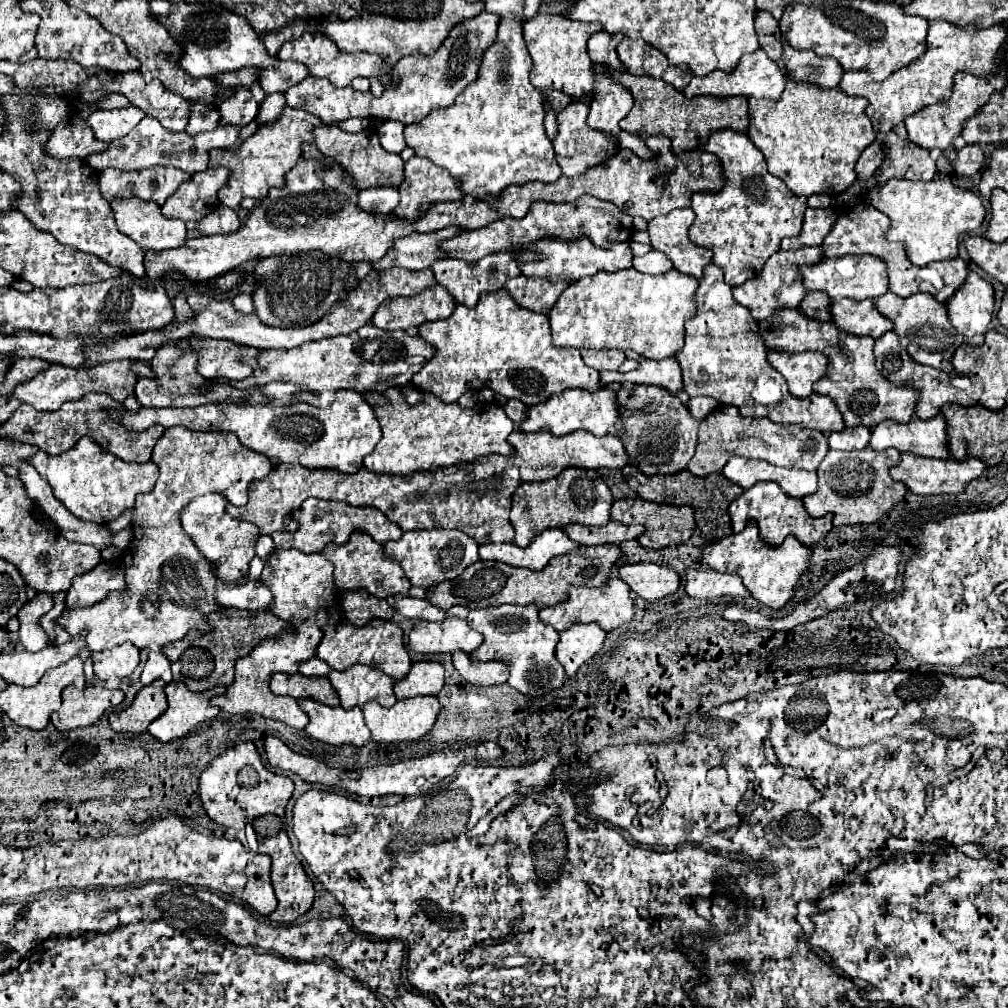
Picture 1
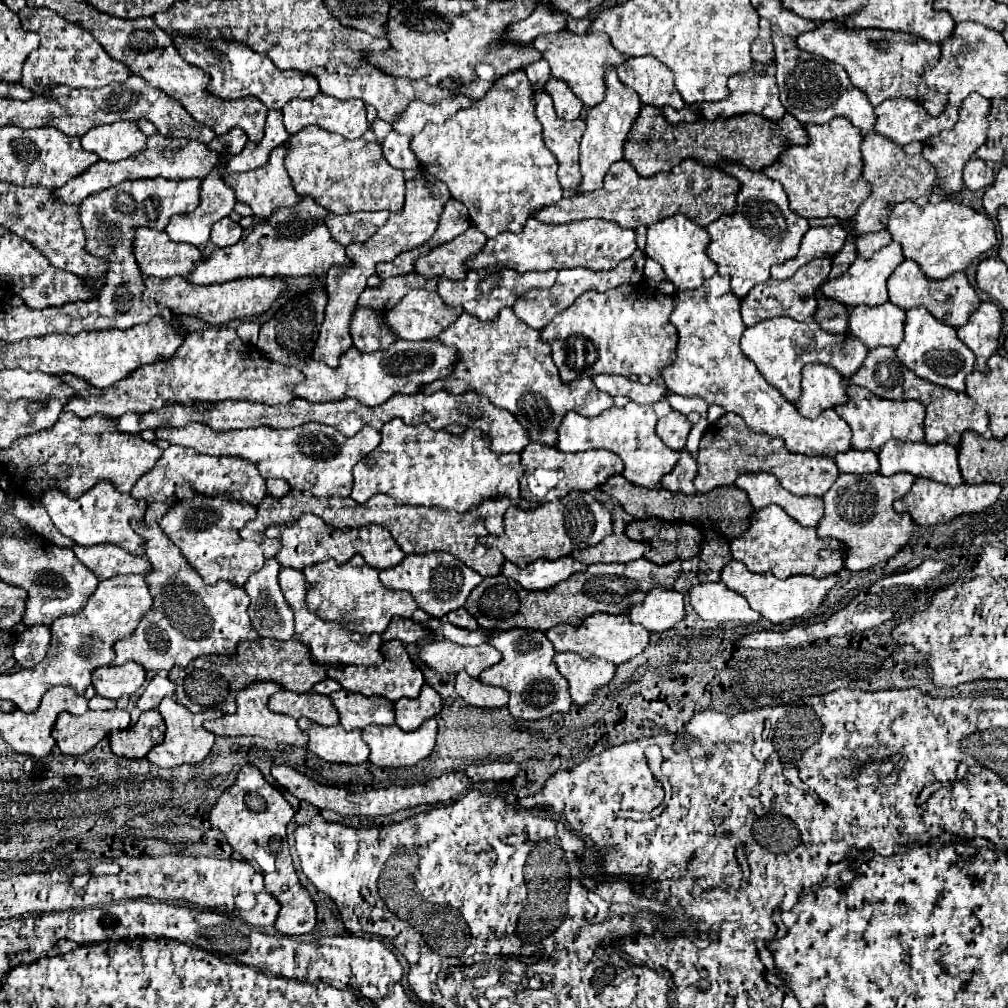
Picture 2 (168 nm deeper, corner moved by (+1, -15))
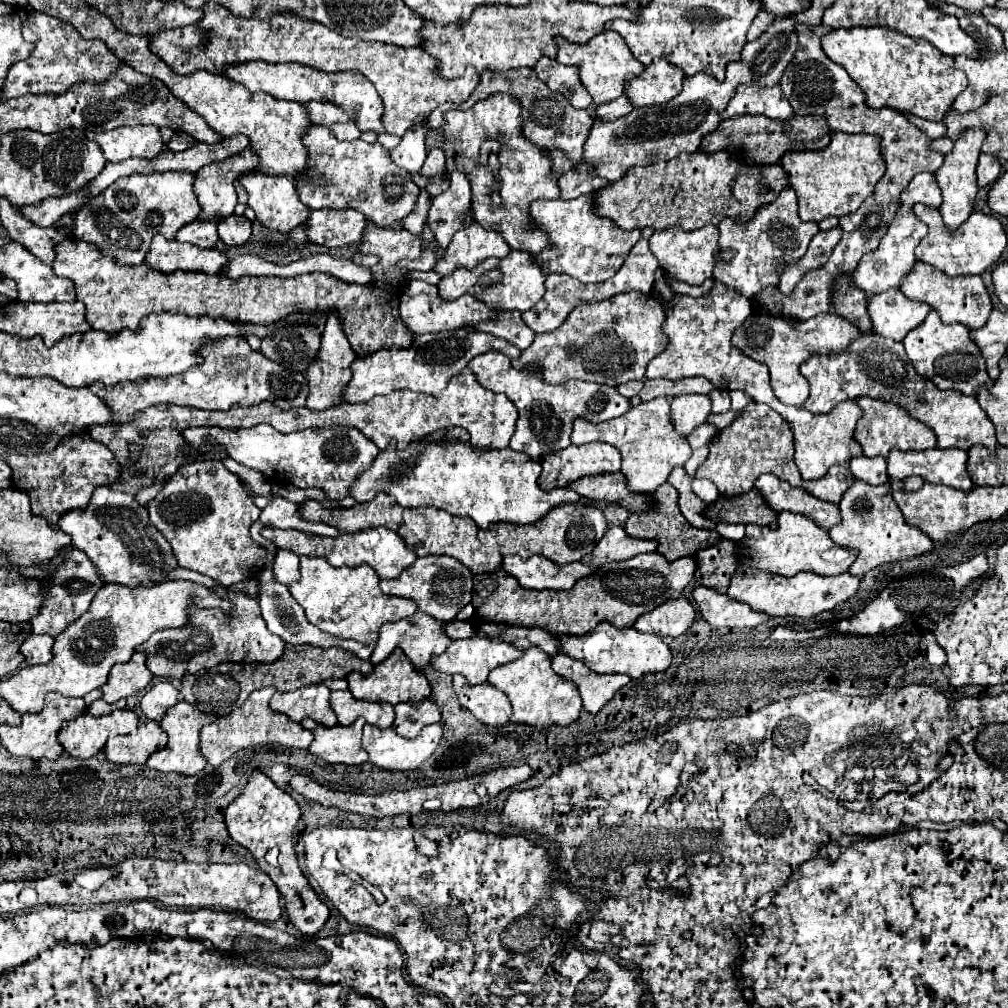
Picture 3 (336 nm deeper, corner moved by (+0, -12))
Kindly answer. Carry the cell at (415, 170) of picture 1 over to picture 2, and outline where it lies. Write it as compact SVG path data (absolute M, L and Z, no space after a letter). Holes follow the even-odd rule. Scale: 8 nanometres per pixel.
M420 172L416 178L406 182L406 202L404 202L402 212L390 214L388 222L382 228L378 228L378 232L374 236L370 236L366 242L362 242L362 244L356 242L356 244L346 246L346 254L350 256L350 260L354 260L354 264L350 264L350 268L330 268L330 272L328 272L328 278L326 278L328 304L324 310L324 324L322 324L320 336L318 336L314 352L312 352L314 360L320 360L320 362L328 364L330 368L338 366L342 352L346 352L352 346L352 338L348 332L352 308L356 306L358 296L364 292L366 280L374 274L374 266L378 262L390 262L400 252L418 248L420 244L428 242L432 238L432 232L438 228L438 220L440 220L442 208L448 198L450 198L450 192L444 182L440 182L440 180L428 182L428 174Z

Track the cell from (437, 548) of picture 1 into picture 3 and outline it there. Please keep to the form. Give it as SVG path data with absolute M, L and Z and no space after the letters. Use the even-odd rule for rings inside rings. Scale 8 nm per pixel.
M429 555L429 557L417 559L411 567L403 569L403 573L395 581L383 581L381 579L379 587L387 595L413 599L417 603L419 611L423 611L423 613L427 613L439 621L451 621L471 601L473 573L455 557Z

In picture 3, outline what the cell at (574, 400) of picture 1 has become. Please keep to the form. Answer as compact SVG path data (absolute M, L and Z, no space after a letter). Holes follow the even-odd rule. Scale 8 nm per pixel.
M665 397L639 403L637 407L631 407L625 415L603 421L603 423L591 423L585 419L575 419L571 443L573 445L585 445L591 441L603 441L619 449L623 457L623 473L627 479L627 485L635 493L653 493L659 485L663 485L677 465L685 465L687 457L691 455L691 447L687 445L685 437L677 437L673 431L673 425L669 421L669 401Z

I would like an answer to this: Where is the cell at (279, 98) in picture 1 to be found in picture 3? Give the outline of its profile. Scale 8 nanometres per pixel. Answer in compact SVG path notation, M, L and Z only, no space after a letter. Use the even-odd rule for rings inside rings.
M247 147L243 153L237 153L225 161L205 165L199 169L195 181L195 195L199 197L201 205L201 219L209 217L227 217L233 213L237 205L237 193L233 187L235 177L241 173L253 171L259 165L259 157Z

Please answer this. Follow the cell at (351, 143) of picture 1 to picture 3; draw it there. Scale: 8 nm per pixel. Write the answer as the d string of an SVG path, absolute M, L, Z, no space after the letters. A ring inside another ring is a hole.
M311 125L303 135L303 145L309 153L307 171L295 177L295 189L307 207L355 209L379 227L397 223L413 211L419 187L405 169L399 169L389 159L389 151L381 143L365 143L363 139L337 141L323 125Z

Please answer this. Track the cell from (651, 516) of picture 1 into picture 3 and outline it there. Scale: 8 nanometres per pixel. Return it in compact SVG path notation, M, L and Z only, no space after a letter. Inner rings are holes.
M668 482L660 485L653 493L653 501L655 501L655 509L649 513L633 513L629 515L627 523L625 523L625 531L631 537L639 537L639 539L655 539L659 543L657 553L663 555L667 561L677 561L681 557L693 557L699 549L707 549L711 545L715 545L715 541L721 539L721 535L717 531L707 531L707 529L695 529L679 511L677 505L677 493L675 488Z

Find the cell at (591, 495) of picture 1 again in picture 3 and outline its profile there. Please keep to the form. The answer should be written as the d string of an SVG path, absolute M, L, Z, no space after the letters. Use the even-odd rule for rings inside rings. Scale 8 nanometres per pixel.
M579 501L579 503L563 503L553 507L543 519L529 523L529 525L515 525L499 521L493 525L493 529L479 531L479 539L485 539L485 543L497 543L499 553L507 555L519 555L521 559L527 559L531 555L543 555L551 559L557 565L579 561L583 555L591 553L591 549L597 545L597 541L607 531L607 519L601 509L597 509L593 503Z

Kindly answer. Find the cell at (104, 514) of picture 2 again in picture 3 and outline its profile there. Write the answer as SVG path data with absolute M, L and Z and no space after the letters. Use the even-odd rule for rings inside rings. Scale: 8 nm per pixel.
M99 487L85 509L63 513L57 527L71 535L73 547L81 549L93 561L103 583L155 585L177 567L169 541L151 525L147 511L129 493Z

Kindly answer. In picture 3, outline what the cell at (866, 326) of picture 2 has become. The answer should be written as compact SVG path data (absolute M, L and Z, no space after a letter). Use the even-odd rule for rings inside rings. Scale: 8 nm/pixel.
M889 289L879 297L871 297L867 311L873 321L871 333L903 341L903 337L923 323L931 307L919 301L907 299L899 289Z

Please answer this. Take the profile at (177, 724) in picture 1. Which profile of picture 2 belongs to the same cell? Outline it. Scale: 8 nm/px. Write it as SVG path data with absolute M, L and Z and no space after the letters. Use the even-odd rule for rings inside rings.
M166 696L158 708L164 724L166 724L166 736L162 740L160 746L154 746L148 752L148 760L160 768L176 768L182 764L200 764L204 762L204 758L210 754L212 744L214 744L214 734L204 730L202 722L206 720L204 714L192 714L186 706L178 704L174 696Z

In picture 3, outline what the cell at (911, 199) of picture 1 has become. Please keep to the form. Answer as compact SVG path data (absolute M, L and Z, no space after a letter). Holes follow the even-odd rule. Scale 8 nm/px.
M919 203L919 205L913 205L911 211L915 213L917 219L927 223L927 227L929 227L927 243L919 245L915 249L917 261L929 263L933 269L943 271L949 277L955 277L955 275L981 275L985 269L993 267L999 261L999 257L1001 257L1001 253L1003 253L1003 249L1007 245L1007 235L1005 235L1003 225L995 217L985 215L981 211L973 211L969 215L969 219L963 225L959 225L957 229L947 229L945 227L939 209L933 209L933 207L927 207L927 205Z

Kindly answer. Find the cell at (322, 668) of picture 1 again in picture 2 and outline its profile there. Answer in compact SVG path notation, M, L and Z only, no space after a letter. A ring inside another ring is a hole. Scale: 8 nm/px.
M330 678L330 680L322 680L322 682L320 682L320 684L316 684L312 690L314 690L314 692L320 692L320 694L330 696L332 692L336 692L336 690L340 690L340 688L342 688L342 686L340 686L336 680L332 680L332 678Z

